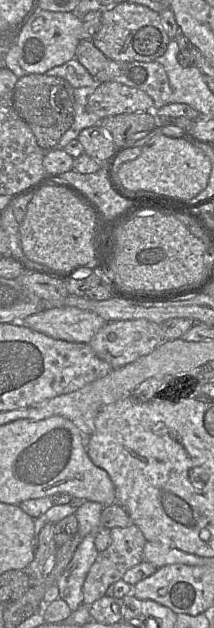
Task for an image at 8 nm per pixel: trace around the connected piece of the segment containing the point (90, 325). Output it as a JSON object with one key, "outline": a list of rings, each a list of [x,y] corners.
{"outline":[[[76,307],[45,308],[22,324],[56,340],[89,344],[107,322],[94,312]]]}

